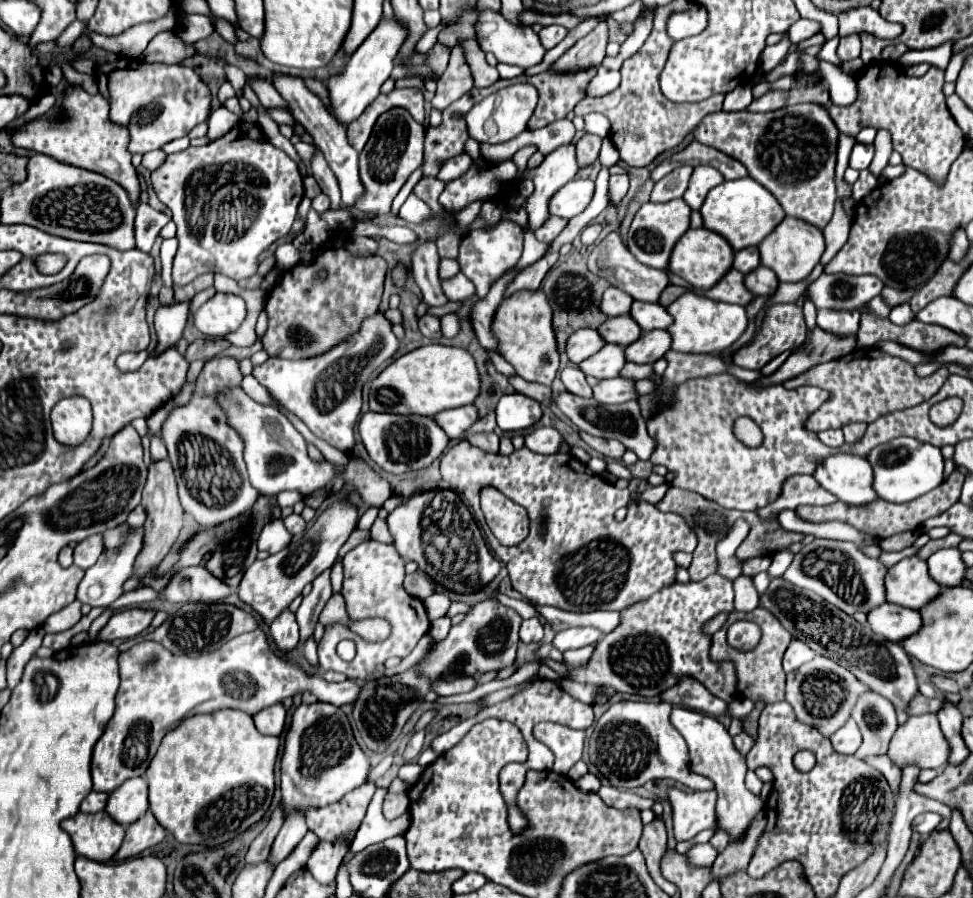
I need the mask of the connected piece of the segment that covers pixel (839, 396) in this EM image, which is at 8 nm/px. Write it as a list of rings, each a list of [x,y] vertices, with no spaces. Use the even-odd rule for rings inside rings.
[[[878,347],[856,349],[844,357],[820,363],[800,373],[798,377],[784,383],[786,389],[796,389],[802,385],[814,385],[830,393],[830,399],[806,421],[806,429],[820,433],[826,429],[842,429],[848,423],[864,421],[872,423],[884,413],[908,409],[928,401],[948,379],[948,369],[940,367],[930,377],[918,377],[914,367],[898,357],[884,353]]]

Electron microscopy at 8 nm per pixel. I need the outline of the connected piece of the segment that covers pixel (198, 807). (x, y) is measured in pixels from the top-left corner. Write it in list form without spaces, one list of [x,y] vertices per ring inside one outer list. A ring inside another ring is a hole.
[[[222,709],[208,715],[186,717],[176,729],[164,735],[164,741],[148,767],[146,781],[150,787],[150,811],[170,831],[178,843],[204,843],[208,847],[222,845],[238,833],[250,829],[268,811],[274,795],[274,767],[278,759],[280,739],[262,735],[254,719],[236,709]]]

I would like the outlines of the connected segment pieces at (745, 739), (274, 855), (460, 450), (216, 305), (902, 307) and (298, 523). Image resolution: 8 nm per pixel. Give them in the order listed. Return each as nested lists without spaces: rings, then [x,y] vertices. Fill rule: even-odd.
[[[740,733],[733,737],[733,743],[736,749],[742,753],[742,755],[746,755],[752,747],[754,747],[754,737],[752,735],[748,735],[748,733]]]
[[[290,813],[286,819],[284,819],[284,825],[270,849],[270,855],[268,855],[268,863],[272,867],[276,867],[282,859],[286,859],[292,849],[300,843],[300,839],[306,835],[308,827],[306,827],[306,821],[304,821],[304,815],[302,813]]]
[[[458,441],[444,453],[440,461],[440,473],[442,473],[442,487],[452,489],[470,509],[484,537],[488,535],[486,541],[494,551],[494,557],[506,565],[512,587],[532,605],[550,605],[574,613],[586,613],[596,609],[622,611],[638,601],[646,601],[664,587],[674,585],[678,569],[674,553],[678,551],[692,553],[697,546],[696,535],[692,533],[692,529],[688,529],[688,525],[684,525],[684,521],[680,521],[680,517],[676,517],[676,513],[662,513],[650,503],[632,499],[628,489],[616,489],[612,483],[604,481],[600,475],[592,473],[586,465],[582,465],[574,455],[564,455],[564,453],[538,455],[532,453],[528,447],[522,447],[512,455],[502,457],[502,455],[484,453],[478,447],[470,445],[468,441]],[[484,485],[500,489],[508,499],[512,499],[514,503],[522,505],[528,511],[530,533],[520,545],[506,547],[496,537],[492,537],[478,503],[478,493]],[[624,505],[630,507],[628,517],[624,517],[624,521],[616,521],[616,511]],[[542,513],[548,515],[546,537],[540,537],[538,533]]]
[[[216,293],[194,315],[194,325],[206,337],[224,337],[236,331],[246,317],[246,305],[240,295]]]
[[[900,303],[900,305],[892,307],[892,311],[890,311],[890,321],[896,325],[906,325],[912,319],[914,319],[914,313],[910,311],[908,303]]]
[[[292,513],[290,517],[286,517],[286,519],[284,519],[284,525],[286,525],[286,529],[288,529],[292,535],[304,533],[304,529],[306,529],[306,521],[304,521],[300,515],[296,515],[296,513]]]

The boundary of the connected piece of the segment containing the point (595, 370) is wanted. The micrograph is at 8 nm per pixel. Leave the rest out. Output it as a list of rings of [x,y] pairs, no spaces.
[[[606,343],[598,353],[588,357],[586,361],[582,361],[580,369],[586,375],[592,375],[596,379],[610,379],[610,377],[620,375],[624,365],[626,365],[624,347],[614,345],[614,343]]]

